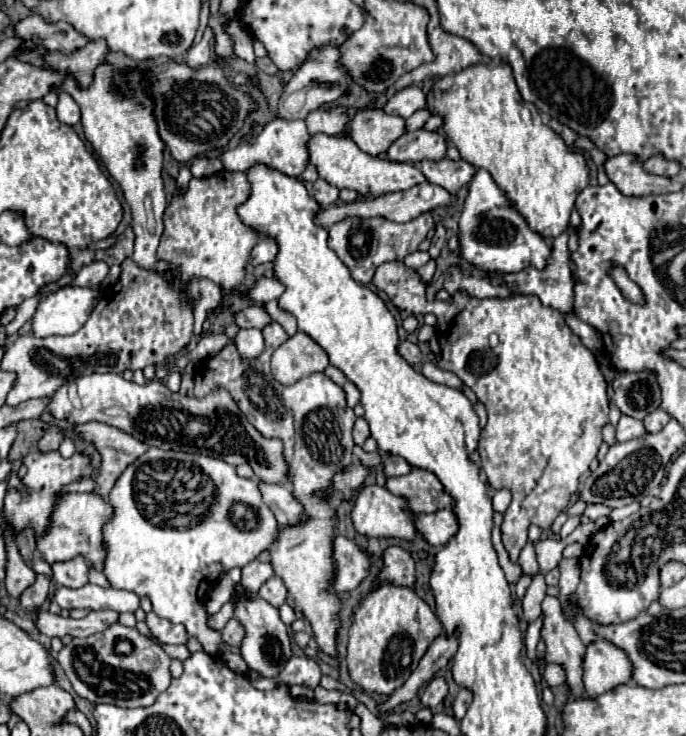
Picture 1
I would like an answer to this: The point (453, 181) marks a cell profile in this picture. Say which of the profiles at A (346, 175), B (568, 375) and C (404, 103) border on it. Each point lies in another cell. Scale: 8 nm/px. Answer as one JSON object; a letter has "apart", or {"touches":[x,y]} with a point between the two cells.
{"A":{"touches":[420,171]},"B":"apart","C":"apart"}

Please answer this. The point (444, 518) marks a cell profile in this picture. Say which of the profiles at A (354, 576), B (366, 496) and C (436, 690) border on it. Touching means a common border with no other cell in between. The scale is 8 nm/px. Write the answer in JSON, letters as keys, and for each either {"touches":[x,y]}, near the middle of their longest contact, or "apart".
{"A":"apart","B":{"touches":[415,527]},"C":"apart"}

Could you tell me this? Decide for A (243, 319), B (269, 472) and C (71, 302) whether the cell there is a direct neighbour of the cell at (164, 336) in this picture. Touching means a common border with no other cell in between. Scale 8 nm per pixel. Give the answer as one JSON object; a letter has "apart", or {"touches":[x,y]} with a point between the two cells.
{"A":"apart","B":{"touches":[85,375]},"C":{"touches":[71,333]}}

